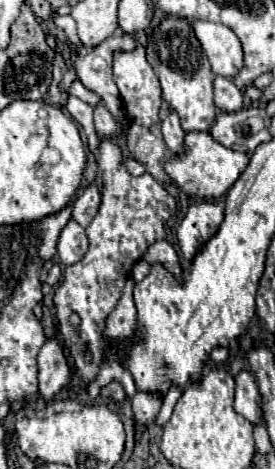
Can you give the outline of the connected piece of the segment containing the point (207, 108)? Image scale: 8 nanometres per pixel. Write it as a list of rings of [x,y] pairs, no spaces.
[[[166,17],[150,35],[146,55],[154,67],[160,83],[162,97],[178,113],[184,131],[208,131],[216,119],[216,107],[212,101],[212,81],[214,73],[210,69],[208,57],[202,51],[194,31],[186,19]]]

